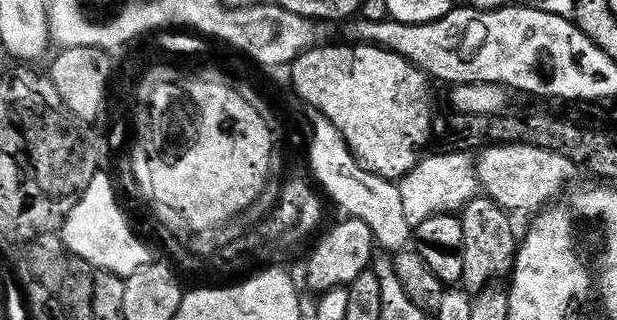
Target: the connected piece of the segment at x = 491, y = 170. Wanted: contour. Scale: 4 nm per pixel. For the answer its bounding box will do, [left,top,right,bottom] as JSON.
[476,143,579,213]

